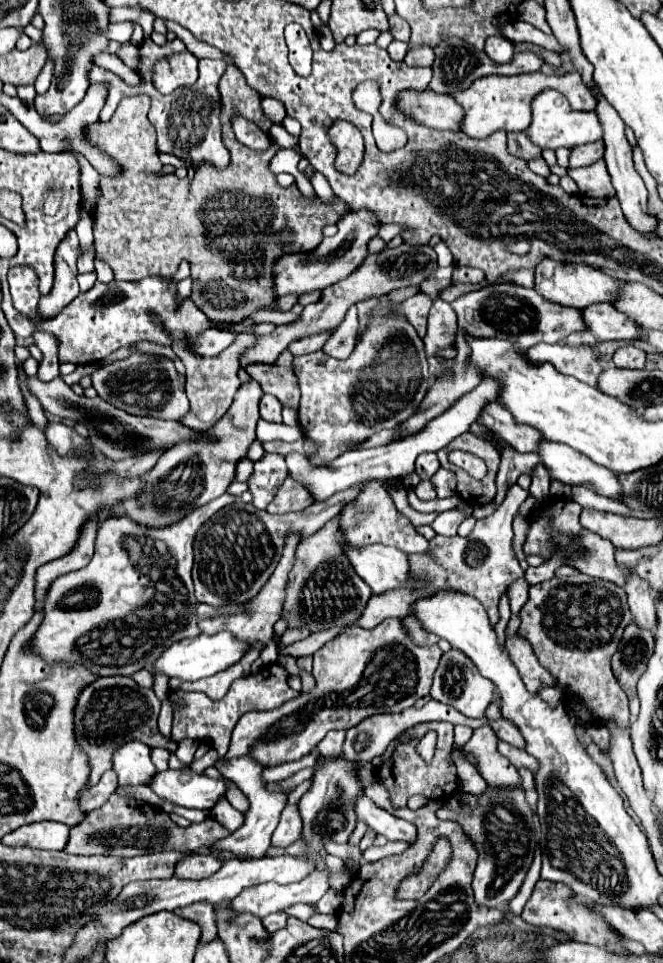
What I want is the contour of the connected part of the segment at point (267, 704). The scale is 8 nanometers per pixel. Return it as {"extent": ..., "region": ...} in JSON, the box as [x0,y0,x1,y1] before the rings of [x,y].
{"extent":[171,665,297,759],"region":[[[265,665],[261,669],[259,675],[247,675],[241,679],[235,679],[227,691],[227,695],[219,701],[209,699],[205,693],[187,693],[187,691],[179,691],[177,699],[183,699],[183,707],[173,709],[173,731],[171,731],[171,739],[173,741],[181,741],[181,739],[197,739],[197,741],[209,741],[217,753],[219,759],[225,759],[229,741],[231,741],[231,733],[237,725],[237,721],[249,713],[249,711],[269,711],[275,709],[279,705],[283,705],[285,701],[297,697],[297,691],[293,691],[287,685],[287,671],[281,665]]]}

